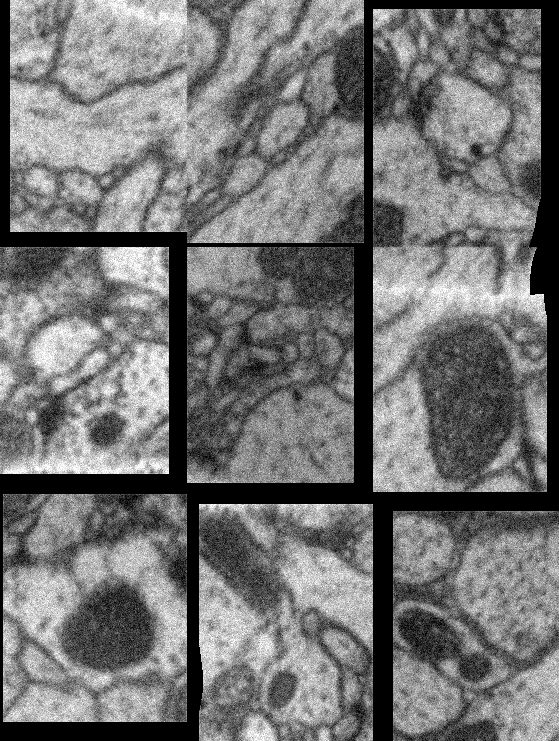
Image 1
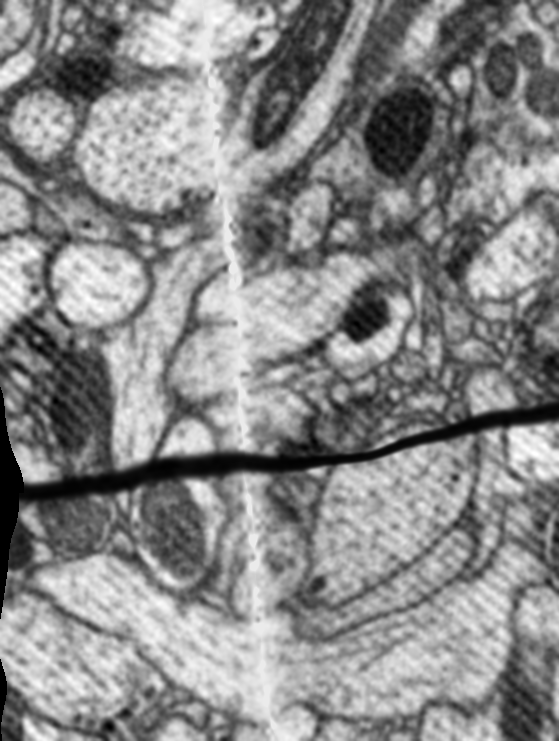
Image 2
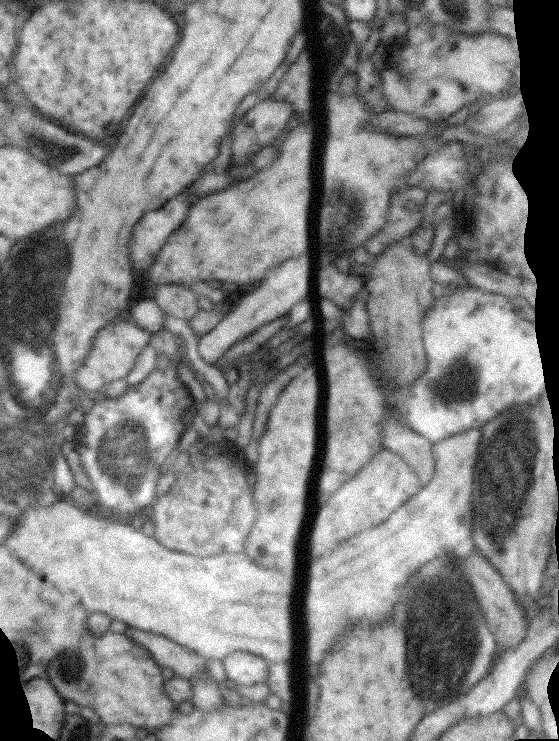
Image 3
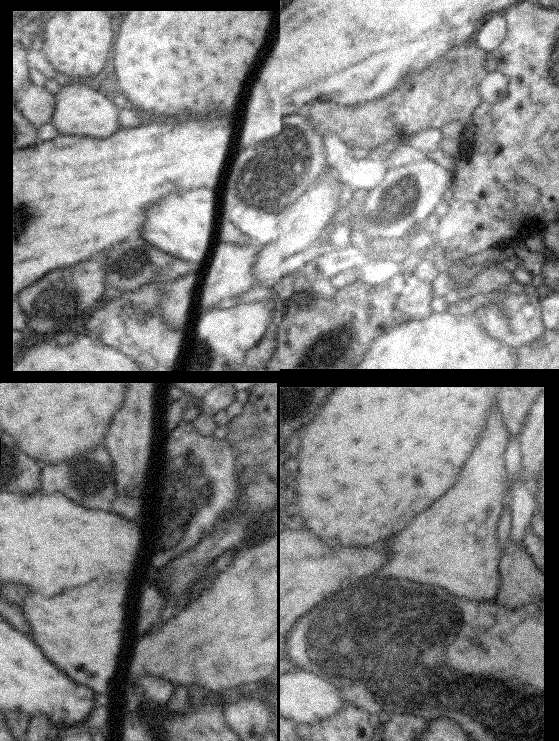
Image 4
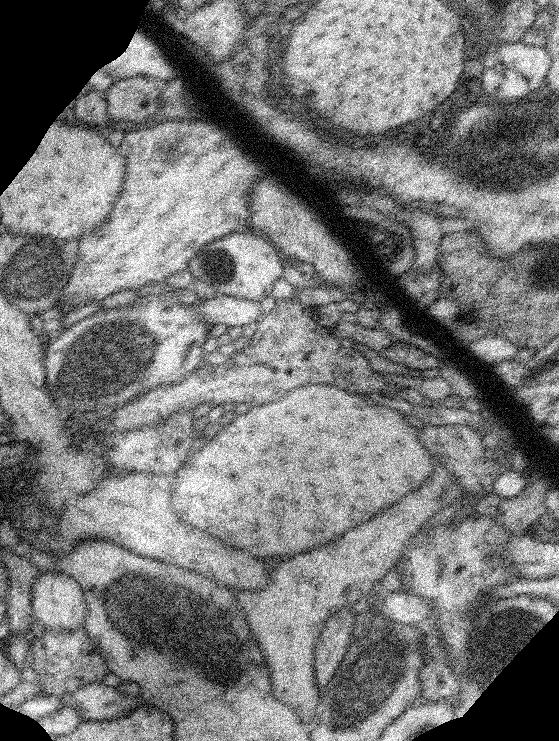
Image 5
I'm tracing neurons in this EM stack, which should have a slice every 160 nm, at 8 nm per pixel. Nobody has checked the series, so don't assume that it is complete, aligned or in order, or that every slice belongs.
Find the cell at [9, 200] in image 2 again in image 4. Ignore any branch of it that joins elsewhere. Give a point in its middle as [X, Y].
[80, 112]

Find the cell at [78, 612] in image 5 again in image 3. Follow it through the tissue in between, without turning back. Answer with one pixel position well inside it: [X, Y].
[244, 668]

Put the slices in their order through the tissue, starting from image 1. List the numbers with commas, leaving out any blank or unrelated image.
1, 3, 2, 5, 4

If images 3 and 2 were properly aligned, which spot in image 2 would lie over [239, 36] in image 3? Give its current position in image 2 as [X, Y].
[289, 104]

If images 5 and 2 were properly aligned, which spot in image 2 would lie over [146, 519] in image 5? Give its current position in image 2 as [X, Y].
[326, 612]

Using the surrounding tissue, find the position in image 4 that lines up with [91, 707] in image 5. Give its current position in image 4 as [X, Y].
[376, 740]

